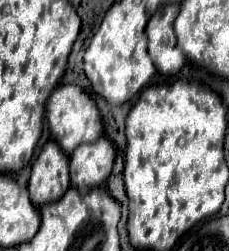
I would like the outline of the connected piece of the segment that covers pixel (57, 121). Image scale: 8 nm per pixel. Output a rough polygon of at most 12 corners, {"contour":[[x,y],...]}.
{"contour":[[77,85],[47,101],[53,139],[71,155],[103,133],[97,105]]}

